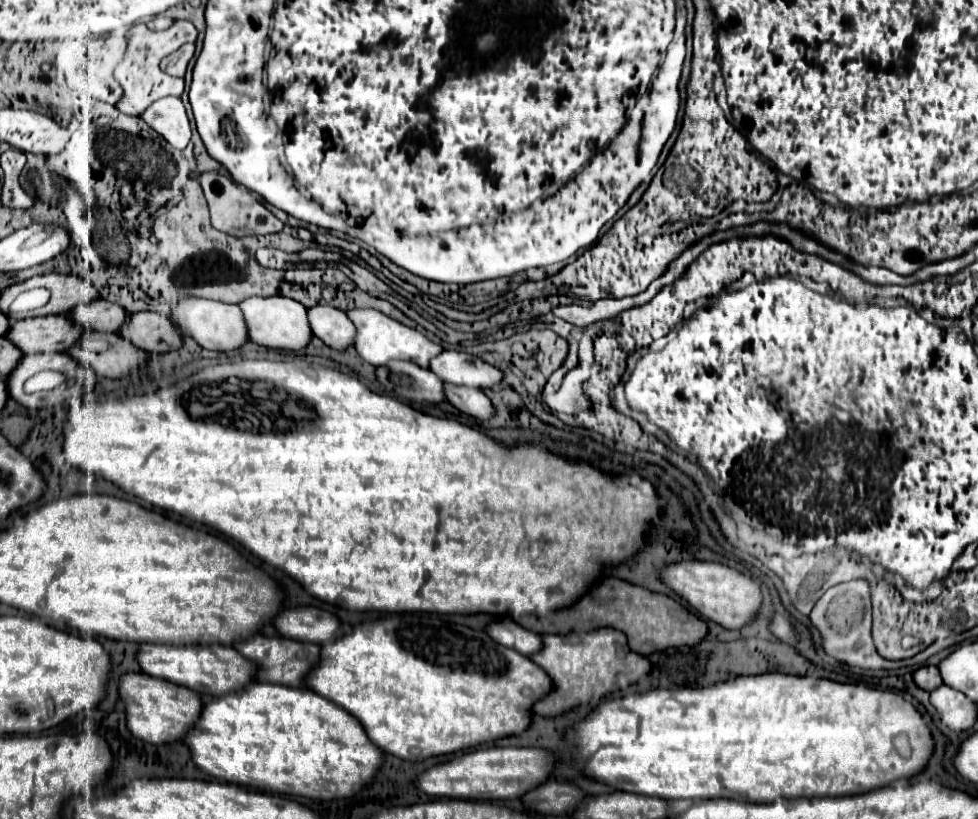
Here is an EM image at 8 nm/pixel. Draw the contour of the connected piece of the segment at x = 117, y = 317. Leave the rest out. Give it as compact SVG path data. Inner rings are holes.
M97 299L89 305L83 305L75 311L69 313L69 317L75 323L81 323L85 327L91 327L95 331L103 331L103 333L119 333L123 329L123 325L129 319L129 311L125 311L123 307L119 307L117 303L111 303L107 299Z

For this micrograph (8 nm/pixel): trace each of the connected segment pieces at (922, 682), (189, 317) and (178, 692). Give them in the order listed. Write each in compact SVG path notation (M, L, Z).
M925 665L925 667L919 667L917 671L915 671L915 683L921 687L921 689L925 689L925 691L935 691L939 685L943 685L943 679L941 679L941 673L939 673L939 669L937 667L933 667L933 665Z
M185 299L183 303L179 303L173 313L171 319L187 333L191 335L201 347L211 349L211 351L235 351L241 349L247 341L249 341L249 333L245 327L245 317L239 311L239 305L229 305L229 303L221 303L221 301L209 301L209 299Z
M145 673L123 675L119 681L119 693L127 703L127 727L129 731L147 743L173 743L181 741L181 735L193 727L193 719L201 715L201 697L181 685L149 677Z

